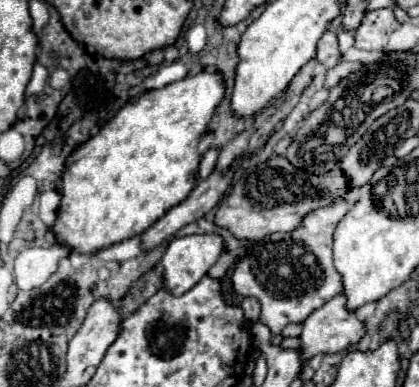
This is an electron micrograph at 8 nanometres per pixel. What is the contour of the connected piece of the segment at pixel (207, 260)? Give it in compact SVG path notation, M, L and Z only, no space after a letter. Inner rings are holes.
M194 234L194 236L174 238L168 244L168 248L166 248L166 252L160 260L164 288L174 296L180 296L184 292L188 292L216 264L222 250L224 250L224 244L222 244L222 236L218 236L218 234Z

